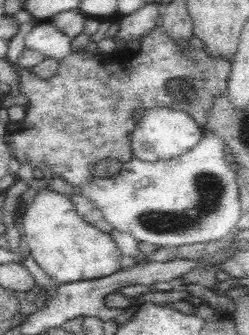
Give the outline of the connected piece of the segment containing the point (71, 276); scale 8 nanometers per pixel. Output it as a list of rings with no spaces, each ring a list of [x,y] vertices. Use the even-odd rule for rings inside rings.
[[[36,182],[37,193],[23,213],[27,245],[40,270],[57,284],[99,279],[120,269],[122,251],[109,232],[83,222],[68,196],[47,190],[45,182]]]

